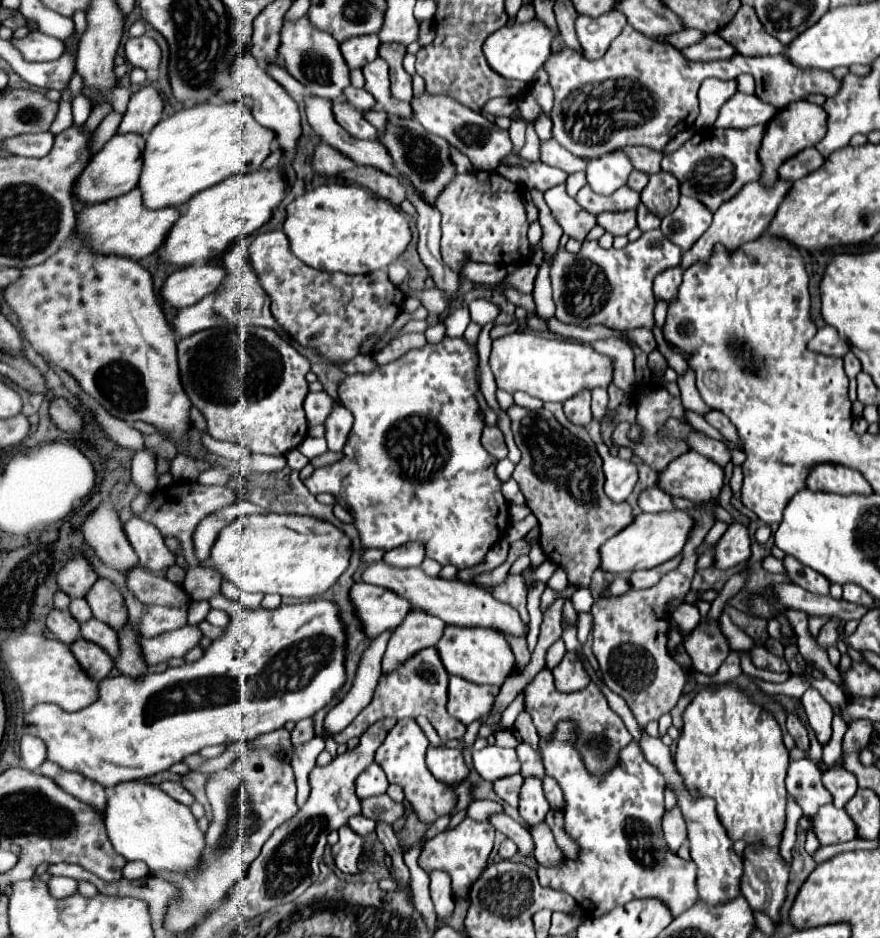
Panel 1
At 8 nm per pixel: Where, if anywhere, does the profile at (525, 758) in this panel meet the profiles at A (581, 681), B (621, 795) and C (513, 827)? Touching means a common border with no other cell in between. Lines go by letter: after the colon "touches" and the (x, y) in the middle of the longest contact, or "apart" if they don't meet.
A: apart
B: touches (542, 763)
C: apart

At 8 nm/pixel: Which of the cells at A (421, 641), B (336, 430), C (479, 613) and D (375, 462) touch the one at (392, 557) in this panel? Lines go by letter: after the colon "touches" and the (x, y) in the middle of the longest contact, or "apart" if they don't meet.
A: apart
B: apart
C: touches (398, 567)
D: touches (409, 543)

